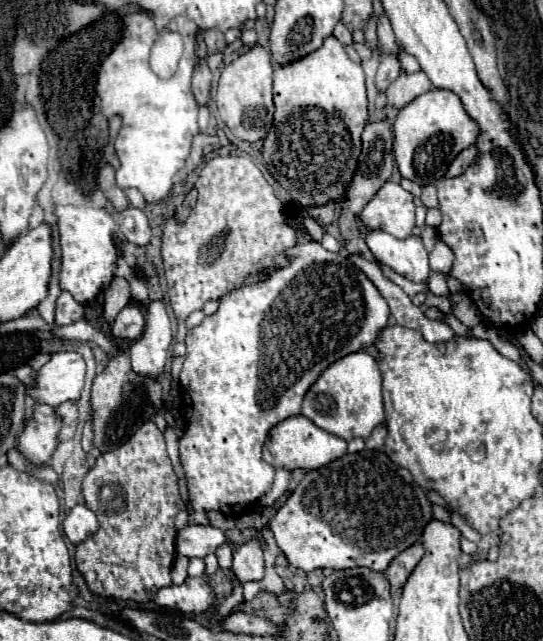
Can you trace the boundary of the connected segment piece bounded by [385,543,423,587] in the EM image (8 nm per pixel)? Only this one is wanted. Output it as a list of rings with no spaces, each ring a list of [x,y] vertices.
[[[413,543],[409,549],[401,551],[401,553],[389,563],[389,567],[387,567],[387,571],[385,571],[387,581],[389,581],[393,587],[403,587],[421,557],[423,557],[423,547],[421,547],[421,543]]]

